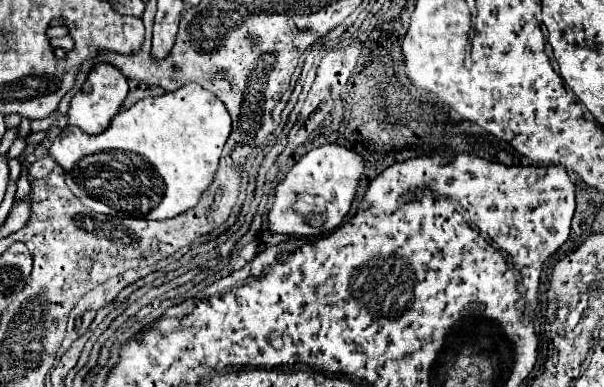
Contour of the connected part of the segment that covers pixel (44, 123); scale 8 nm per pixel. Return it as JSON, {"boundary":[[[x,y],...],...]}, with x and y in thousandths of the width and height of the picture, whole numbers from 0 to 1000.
{"boundary":[[[88,287],[79,302],[68,310],[56,310],[51,315],[51,341],[78,339],[83,328],[93,320],[93,302],[96,287]]]}

